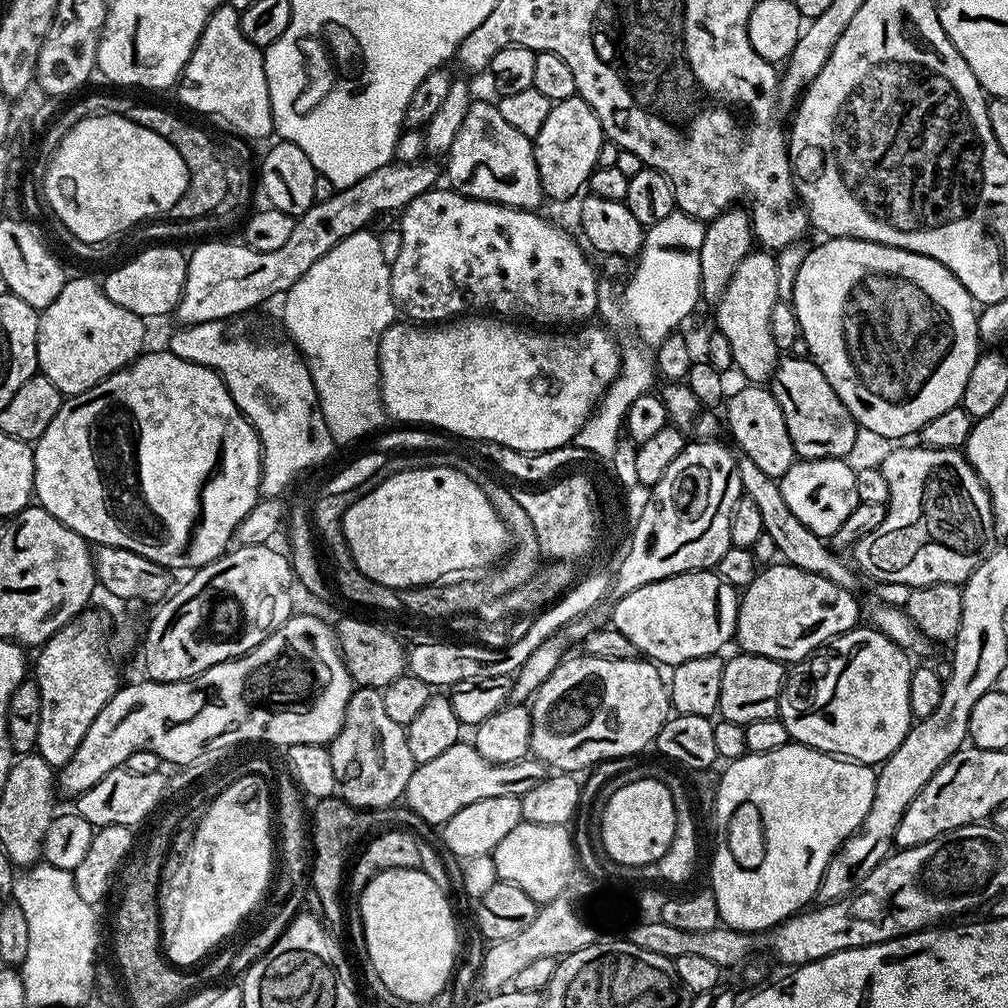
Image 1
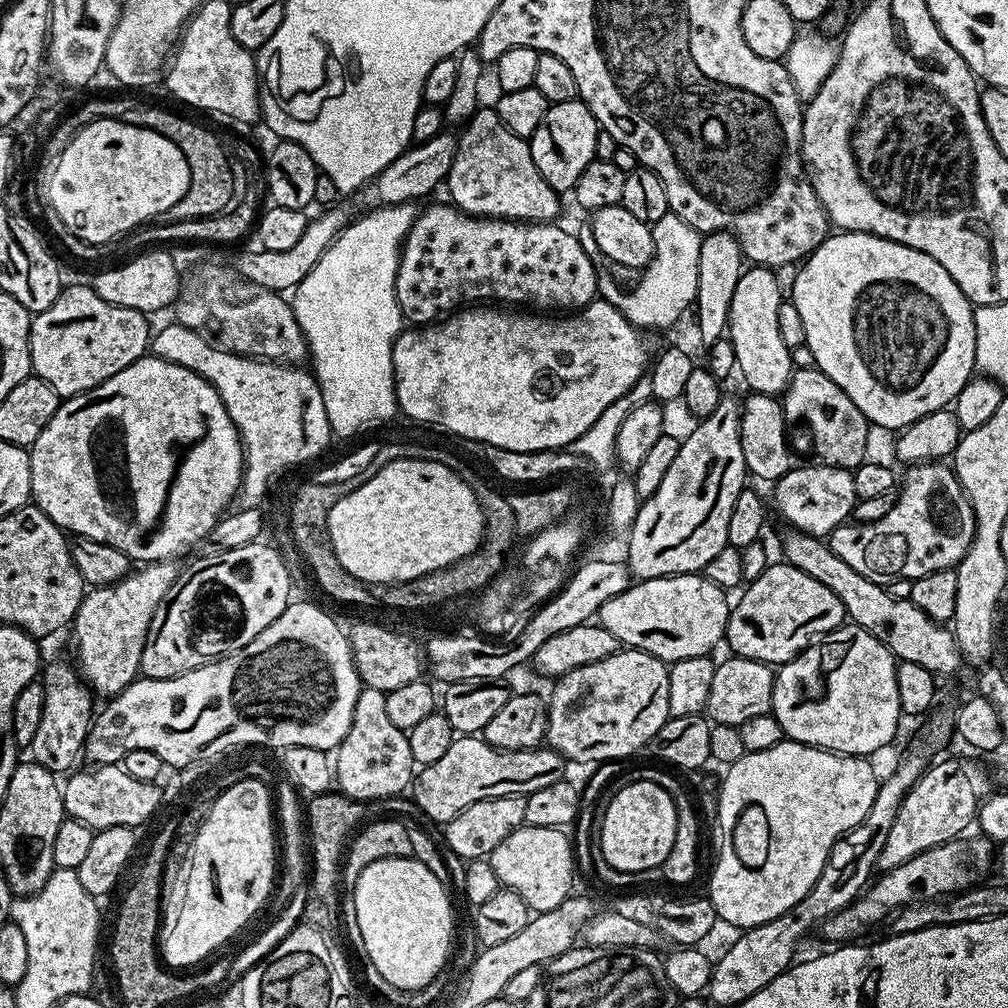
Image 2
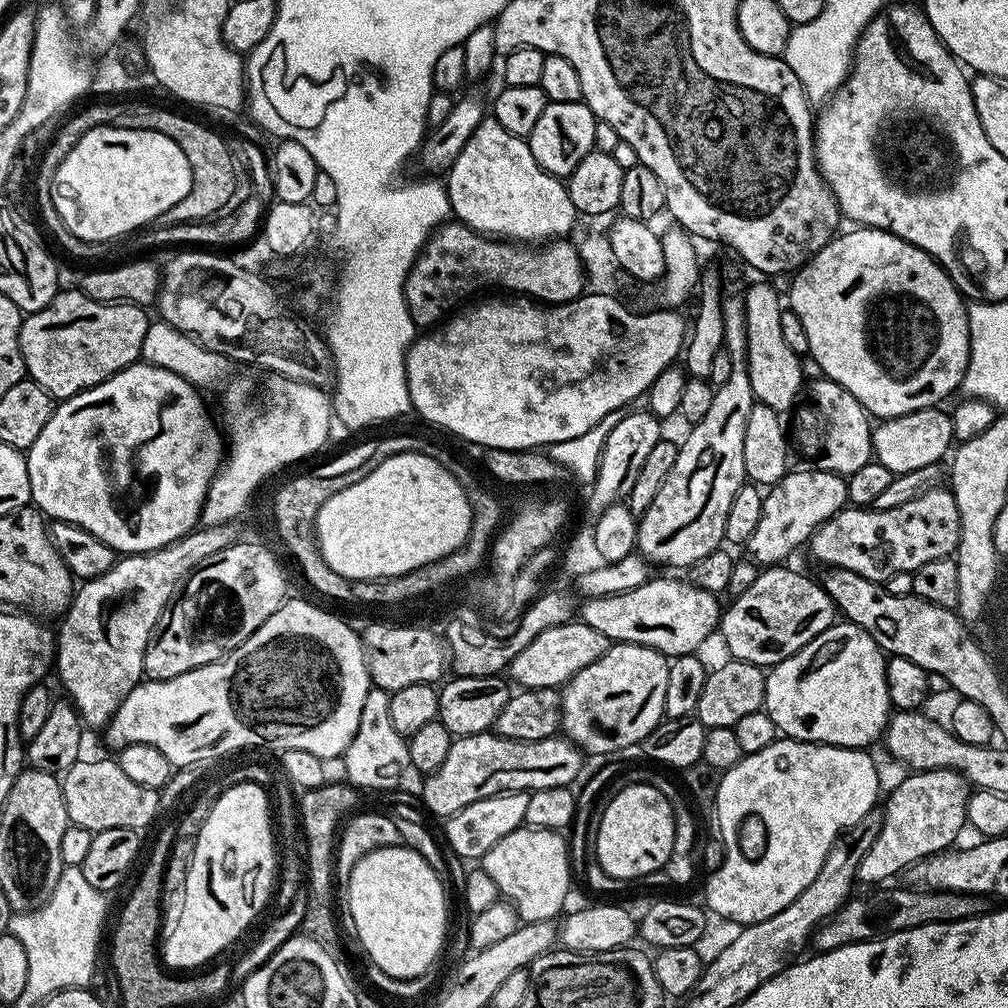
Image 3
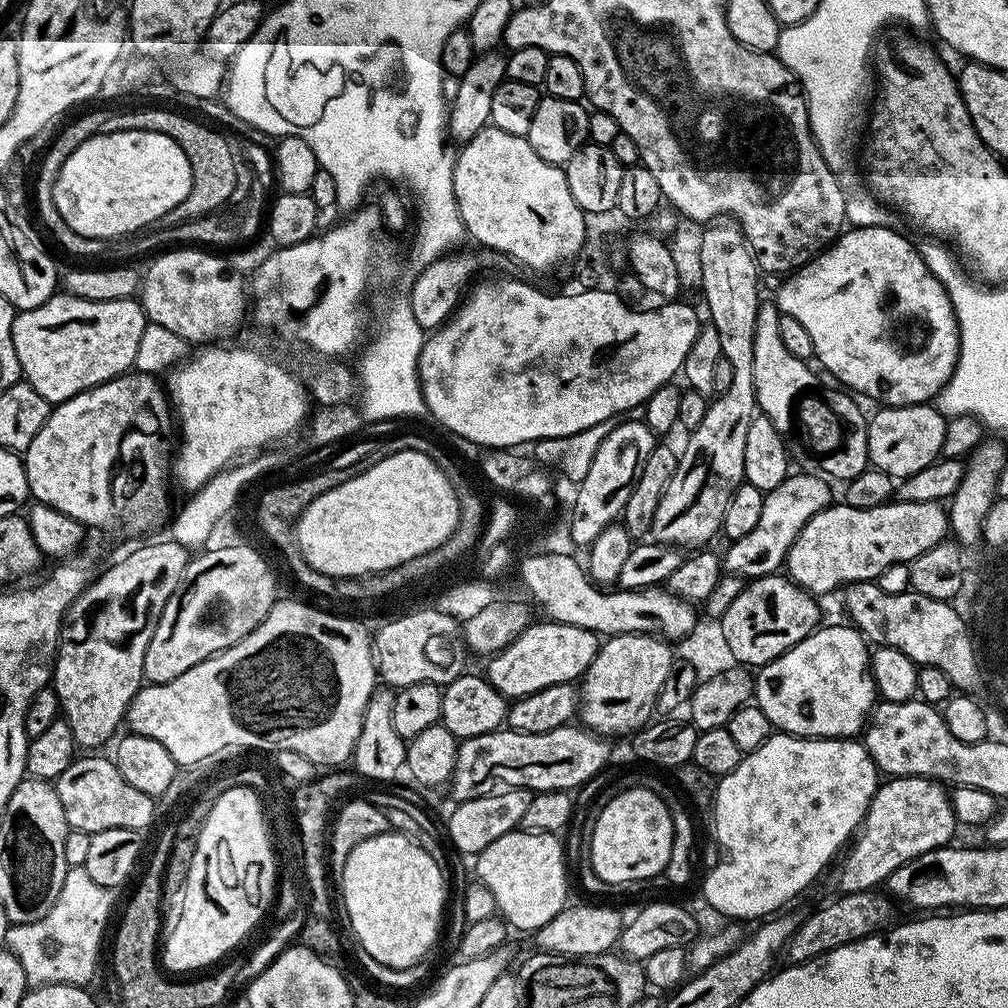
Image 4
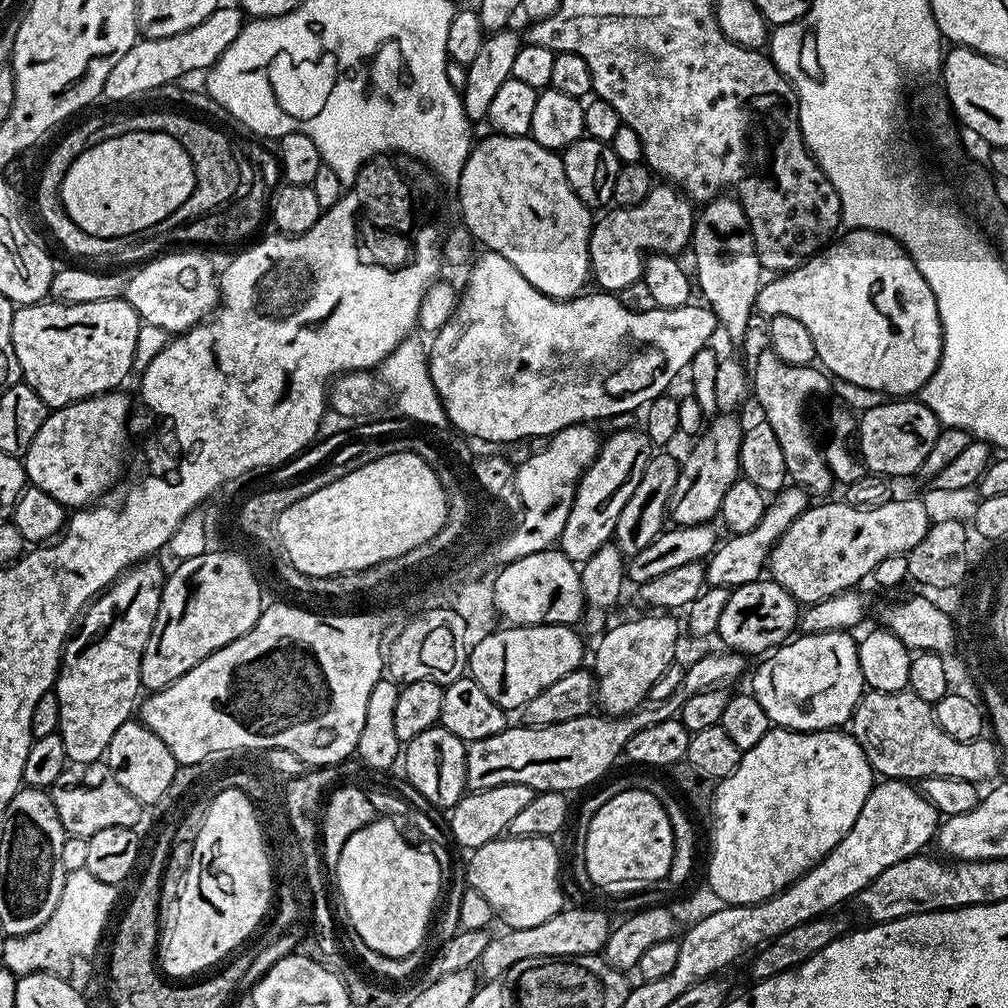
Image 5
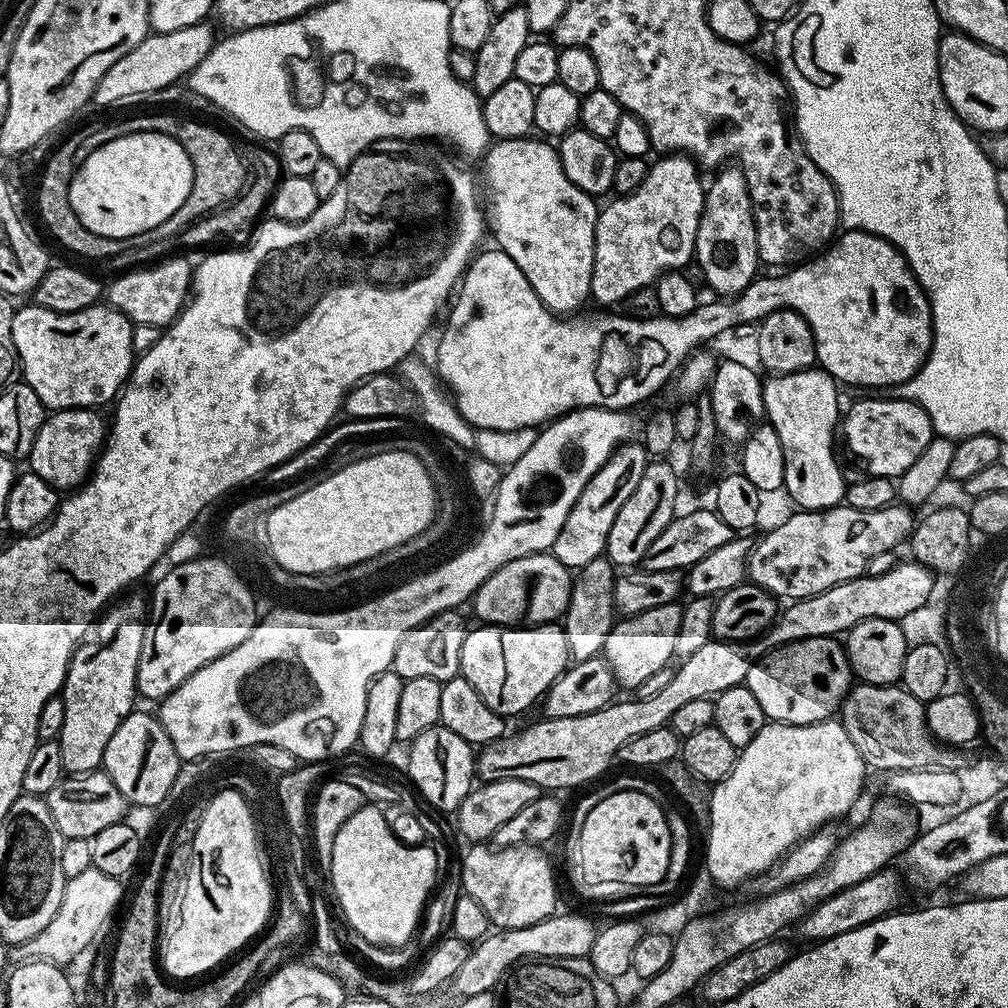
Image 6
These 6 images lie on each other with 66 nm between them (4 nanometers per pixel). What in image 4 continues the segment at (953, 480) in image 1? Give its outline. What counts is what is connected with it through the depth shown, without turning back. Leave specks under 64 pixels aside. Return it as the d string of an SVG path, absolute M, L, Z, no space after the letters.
M833 502L814 514L794 538L786 575L813 594L832 592L860 580L875 581L888 567L911 564L944 541L949 532L948 513L940 502L889 502L870 510L854 510L849 504Z

